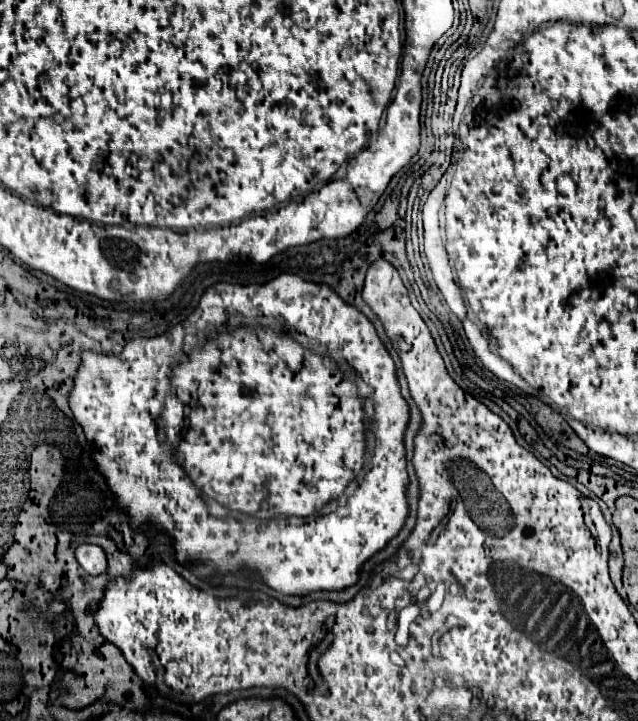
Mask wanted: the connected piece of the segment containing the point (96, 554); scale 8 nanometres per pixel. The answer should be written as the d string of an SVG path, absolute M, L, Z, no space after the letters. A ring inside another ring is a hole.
M79 545L75 549L79 565L89 573L89 575L101 575L107 567L107 559L101 547L97 545Z

